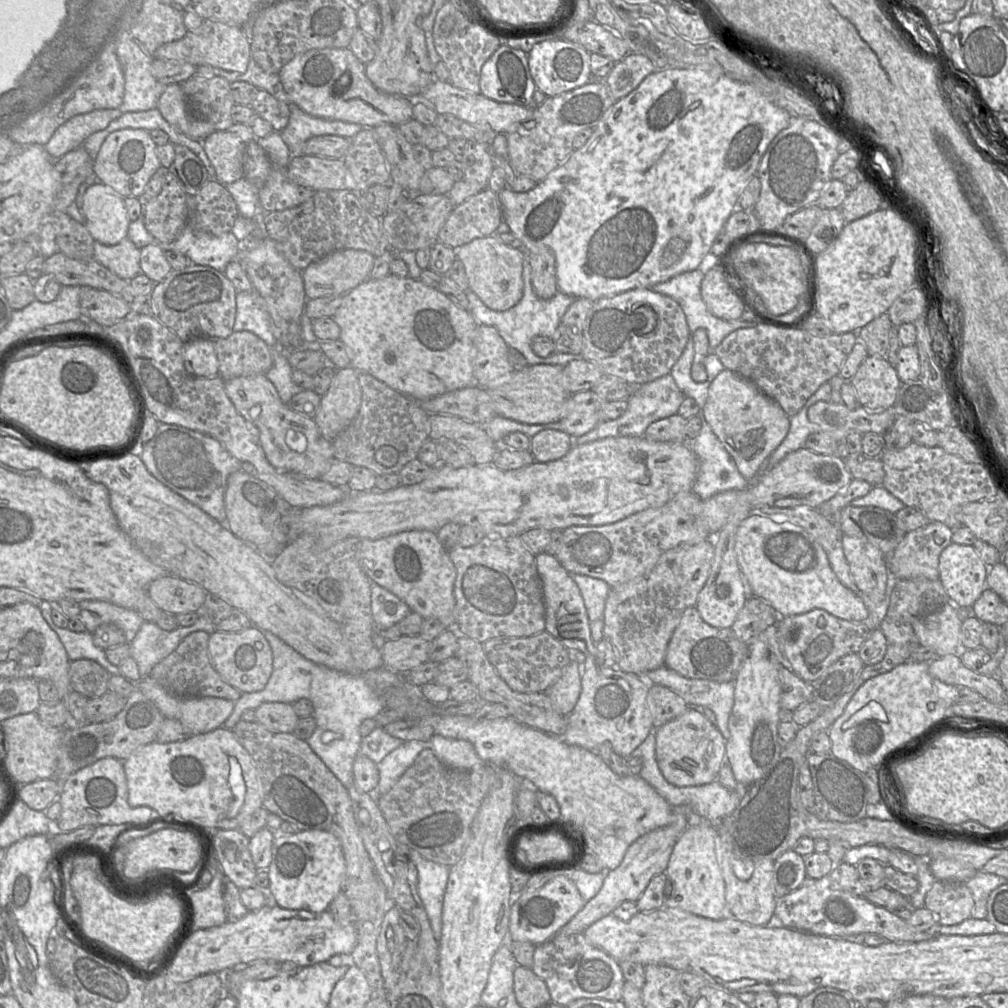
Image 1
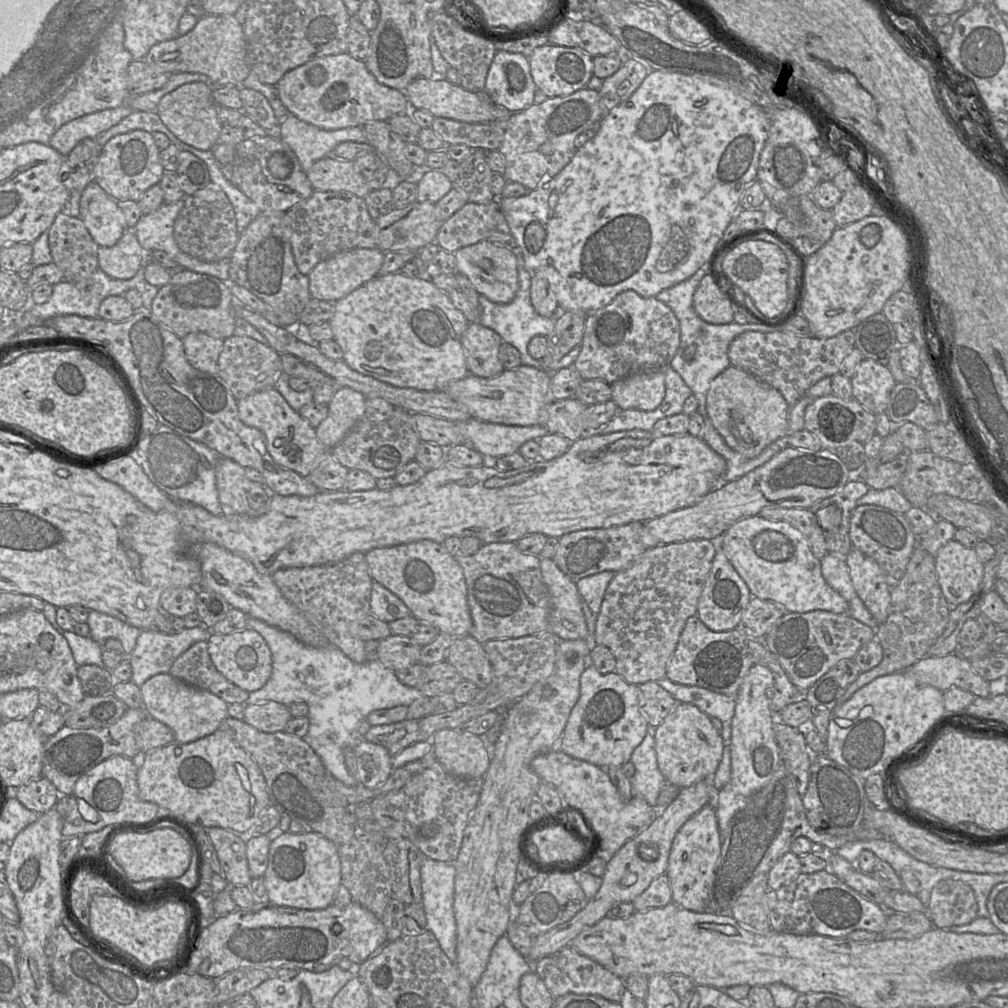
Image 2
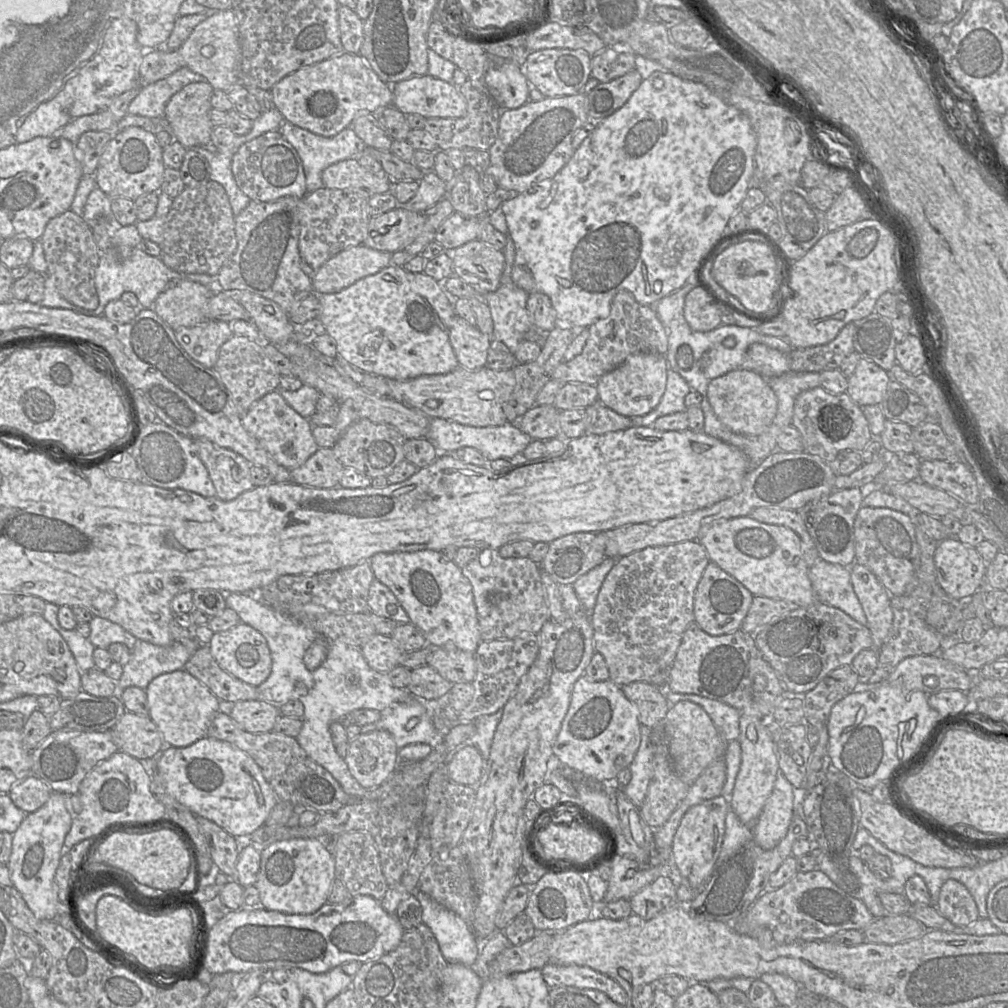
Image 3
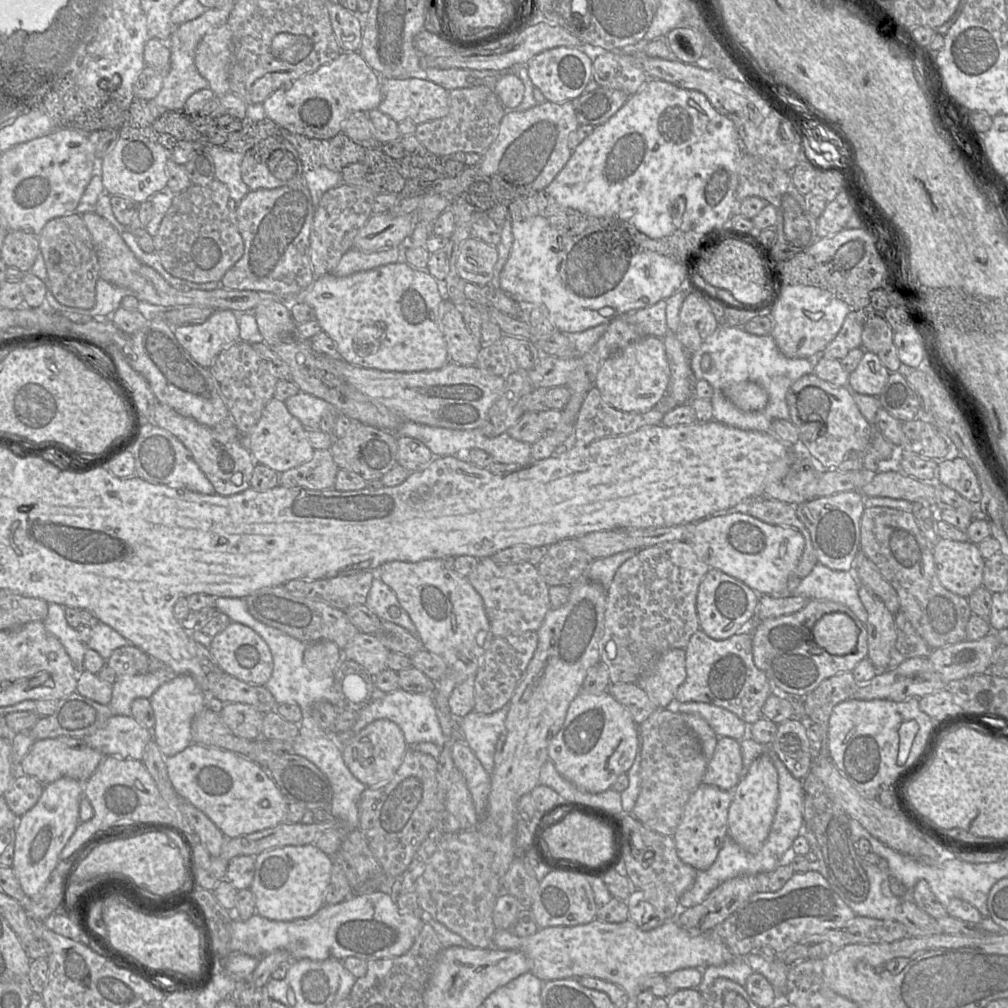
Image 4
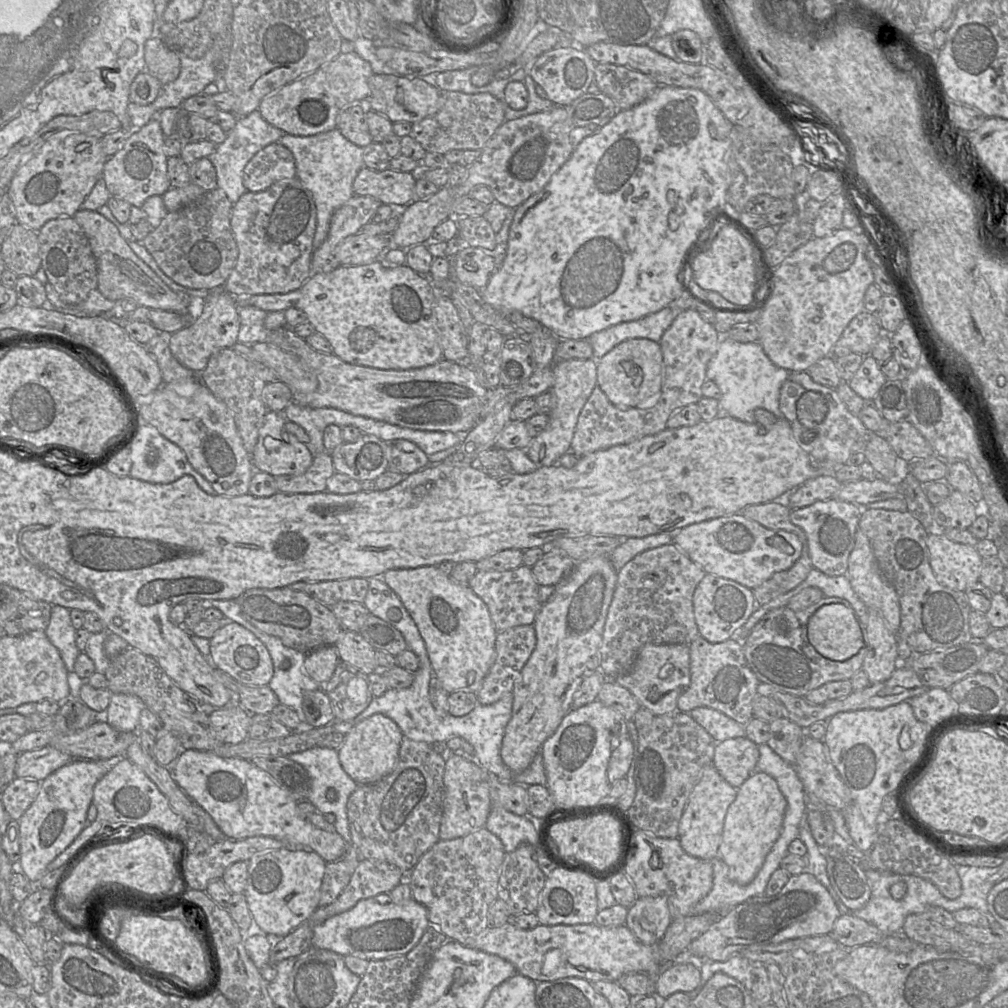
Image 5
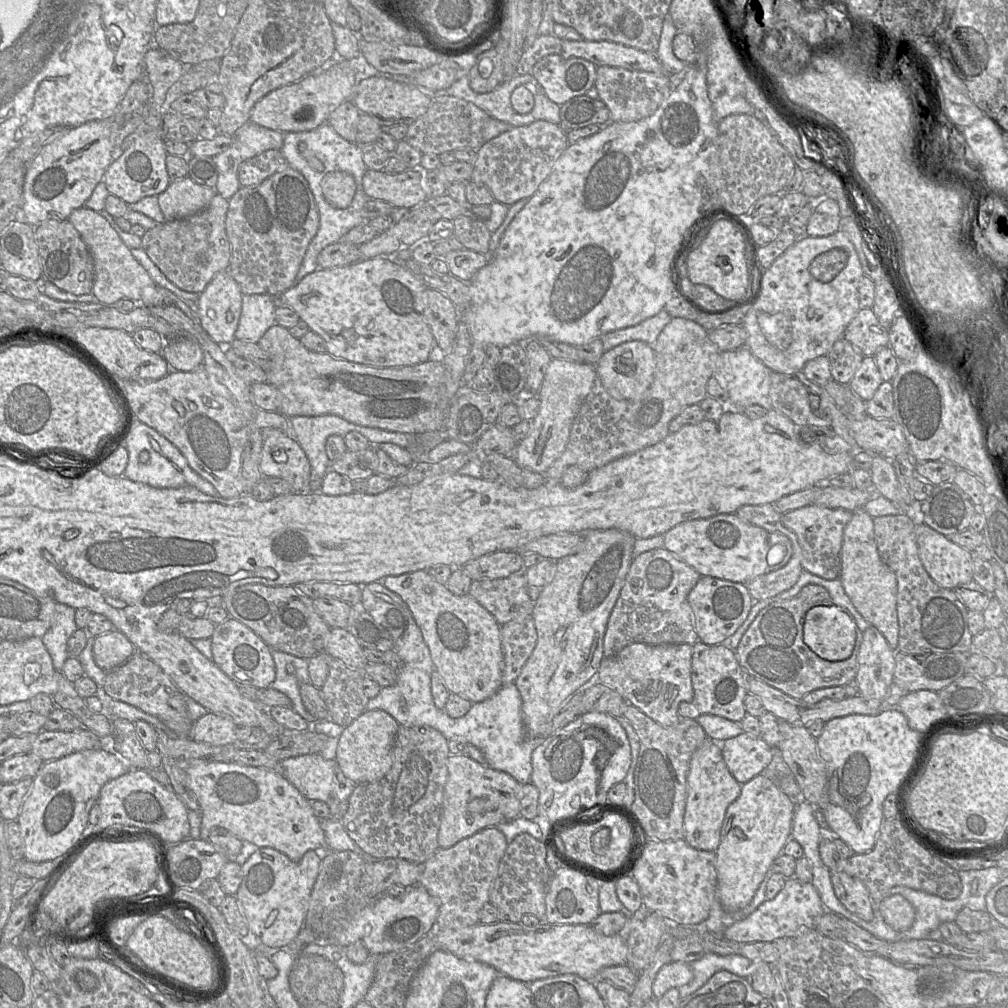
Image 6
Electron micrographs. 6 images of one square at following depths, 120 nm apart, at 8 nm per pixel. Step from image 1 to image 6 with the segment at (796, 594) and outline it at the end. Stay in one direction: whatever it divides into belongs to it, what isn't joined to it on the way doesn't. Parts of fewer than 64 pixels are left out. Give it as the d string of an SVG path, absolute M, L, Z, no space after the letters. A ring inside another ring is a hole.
M736 513L682 522L664 535L664 548L701 576L745 583L783 567L792 555L790 540L779 532L769 532L742 521Z

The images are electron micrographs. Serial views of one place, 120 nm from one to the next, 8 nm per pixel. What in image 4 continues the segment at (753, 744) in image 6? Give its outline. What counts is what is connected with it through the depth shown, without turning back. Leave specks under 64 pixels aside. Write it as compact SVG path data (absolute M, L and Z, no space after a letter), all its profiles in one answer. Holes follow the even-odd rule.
M718 737L702 783L733 791L741 779L741 770L742 754L739 741L730 737Z

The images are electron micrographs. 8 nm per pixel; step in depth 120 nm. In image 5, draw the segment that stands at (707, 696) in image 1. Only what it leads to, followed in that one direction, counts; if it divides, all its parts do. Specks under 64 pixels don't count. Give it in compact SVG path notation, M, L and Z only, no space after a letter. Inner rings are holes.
M697 707L688 712L688 714L700 724L716 742L746 736L745 725L738 723L718 710L709 707Z

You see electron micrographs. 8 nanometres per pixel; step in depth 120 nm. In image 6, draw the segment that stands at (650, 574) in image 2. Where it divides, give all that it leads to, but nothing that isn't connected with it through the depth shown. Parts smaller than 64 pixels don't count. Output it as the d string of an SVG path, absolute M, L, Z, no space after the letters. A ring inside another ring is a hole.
M664 547L634 557L604 635L604 657L613 657L632 643L690 644L698 641L688 594L701 575Z

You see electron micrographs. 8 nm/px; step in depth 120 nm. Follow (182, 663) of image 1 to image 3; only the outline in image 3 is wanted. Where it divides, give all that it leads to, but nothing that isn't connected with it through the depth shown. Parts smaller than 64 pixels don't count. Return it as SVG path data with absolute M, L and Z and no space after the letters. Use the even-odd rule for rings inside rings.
M201 645L193 652L183 669L206 686L218 700L236 703L259 699L257 688L224 671L207 645Z

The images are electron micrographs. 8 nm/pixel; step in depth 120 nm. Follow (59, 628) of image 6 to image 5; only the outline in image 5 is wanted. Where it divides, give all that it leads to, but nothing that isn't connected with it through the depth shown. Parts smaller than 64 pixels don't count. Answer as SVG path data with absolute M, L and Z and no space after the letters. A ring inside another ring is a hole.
M52 605L45 634L58 649L68 672L74 672L74 664L80 653L76 645L76 631L71 622L70 610L60 605Z

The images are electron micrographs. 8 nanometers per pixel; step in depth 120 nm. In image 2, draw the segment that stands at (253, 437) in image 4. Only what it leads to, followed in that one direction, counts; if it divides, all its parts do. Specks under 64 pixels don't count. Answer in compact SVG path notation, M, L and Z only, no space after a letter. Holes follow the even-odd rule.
M268 388L237 401L241 421L261 430L266 437L267 450L273 460L284 468L306 477L316 467L328 449L318 440L315 428L295 411L275 389Z

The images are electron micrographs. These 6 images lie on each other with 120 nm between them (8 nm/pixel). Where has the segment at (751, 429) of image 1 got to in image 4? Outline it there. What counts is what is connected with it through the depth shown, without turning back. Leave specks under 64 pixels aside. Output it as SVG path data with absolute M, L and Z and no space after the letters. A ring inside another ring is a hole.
M742 381L727 385L723 395L738 409L744 412L763 410L768 403L767 392L757 383Z

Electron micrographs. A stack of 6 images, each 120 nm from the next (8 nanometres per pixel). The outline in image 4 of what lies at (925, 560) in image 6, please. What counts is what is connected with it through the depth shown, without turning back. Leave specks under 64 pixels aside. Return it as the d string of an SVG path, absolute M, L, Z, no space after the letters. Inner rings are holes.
M939 538L933 560L940 583L950 592L968 598L982 586L985 559L978 545Z

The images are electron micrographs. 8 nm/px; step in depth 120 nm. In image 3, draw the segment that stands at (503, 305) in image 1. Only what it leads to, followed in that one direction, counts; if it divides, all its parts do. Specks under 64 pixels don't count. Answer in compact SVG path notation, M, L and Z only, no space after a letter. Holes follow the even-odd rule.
M478 239L449 252L454 275L480 292L494 292L498 289L505 266L502 250Z

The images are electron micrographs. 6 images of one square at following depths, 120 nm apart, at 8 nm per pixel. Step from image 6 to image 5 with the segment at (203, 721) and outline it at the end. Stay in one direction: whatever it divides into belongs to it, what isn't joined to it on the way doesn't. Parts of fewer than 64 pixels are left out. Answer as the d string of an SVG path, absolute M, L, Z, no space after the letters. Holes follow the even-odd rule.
M233 702L217 708L209 718L218 740L226 744L238 744L248 739L251 716L240 704Z

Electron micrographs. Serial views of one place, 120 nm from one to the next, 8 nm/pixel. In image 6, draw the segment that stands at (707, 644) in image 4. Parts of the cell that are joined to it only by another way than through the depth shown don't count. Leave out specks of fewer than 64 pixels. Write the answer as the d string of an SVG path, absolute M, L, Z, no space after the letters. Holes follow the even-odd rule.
M700 640L693 644L691 678L694 689L692 702L681 702L681 718L697 719L703 714L713 714L740 722L747 714L744 698L748 693L745 670L740 666L734 650L722 645L707 645Z

